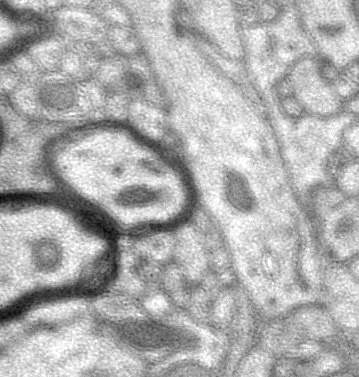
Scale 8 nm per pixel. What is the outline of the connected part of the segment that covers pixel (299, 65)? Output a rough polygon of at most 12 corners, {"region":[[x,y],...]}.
{"region":[[314,57],[288,73],[304,113],[330,117],[343,101]]}

